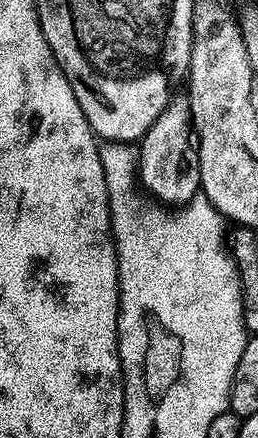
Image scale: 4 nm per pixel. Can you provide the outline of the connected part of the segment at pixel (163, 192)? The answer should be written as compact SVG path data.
M176 94L138 144L137 178L160 204L182 205L200 194L198 161L199 153L193 142L191 100L186 94Z

